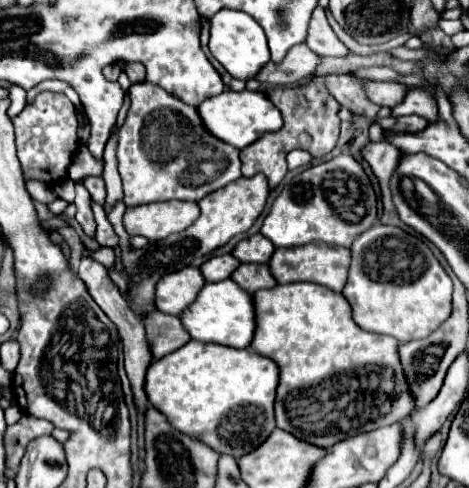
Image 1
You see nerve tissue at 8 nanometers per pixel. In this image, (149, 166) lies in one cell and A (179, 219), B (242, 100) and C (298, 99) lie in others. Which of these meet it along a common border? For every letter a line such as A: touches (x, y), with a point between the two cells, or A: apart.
A: touches (162, 201)
B: touches (212, 132)
C: touches (240, 164)

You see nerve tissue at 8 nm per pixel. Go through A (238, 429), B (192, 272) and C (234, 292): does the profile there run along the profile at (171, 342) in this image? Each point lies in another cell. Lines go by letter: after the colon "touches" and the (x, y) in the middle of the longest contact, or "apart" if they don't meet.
A: touches (175, 350)
B: touches (167, 313)
C: touches (185, 328)

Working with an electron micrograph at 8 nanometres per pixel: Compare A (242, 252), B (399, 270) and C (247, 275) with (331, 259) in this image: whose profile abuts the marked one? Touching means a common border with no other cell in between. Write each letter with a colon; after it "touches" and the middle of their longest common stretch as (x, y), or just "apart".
A: touches (271, 255)
B: touches (348, 270)
C: touches (272, 273)

